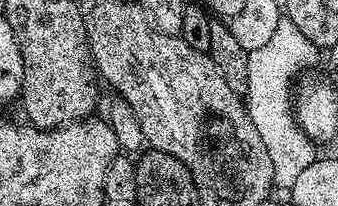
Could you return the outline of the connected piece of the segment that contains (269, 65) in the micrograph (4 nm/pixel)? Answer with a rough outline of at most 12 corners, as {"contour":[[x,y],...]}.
{"contour":[[287,17],[249,52],[249,116],[292,189],[315,158],[291,114],[289,79],[319,48]]}

